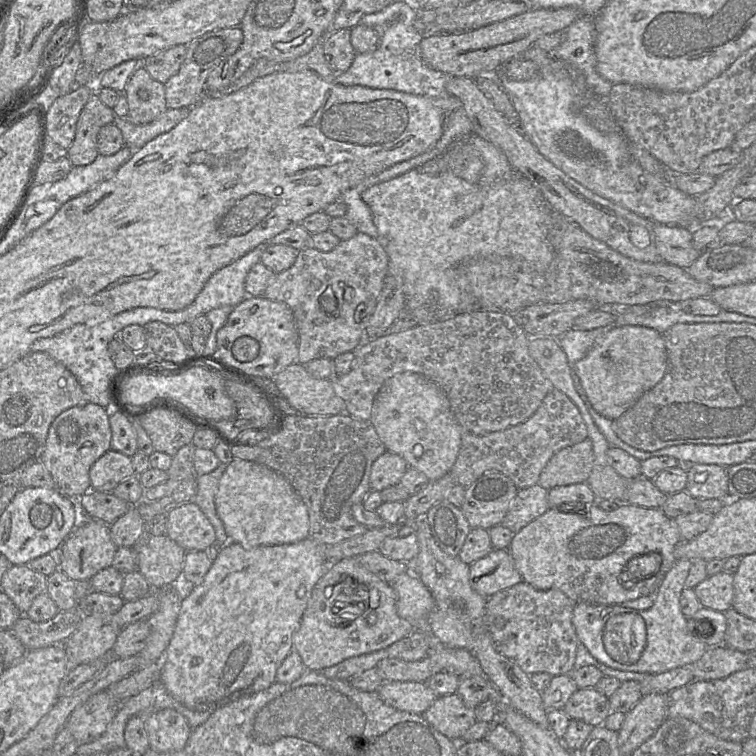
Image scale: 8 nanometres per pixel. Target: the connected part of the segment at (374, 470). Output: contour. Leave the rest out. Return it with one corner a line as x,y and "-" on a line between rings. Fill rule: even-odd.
386,451
372,464
370,473
371,490
381,491
400,482
408,469
408,463
400,455

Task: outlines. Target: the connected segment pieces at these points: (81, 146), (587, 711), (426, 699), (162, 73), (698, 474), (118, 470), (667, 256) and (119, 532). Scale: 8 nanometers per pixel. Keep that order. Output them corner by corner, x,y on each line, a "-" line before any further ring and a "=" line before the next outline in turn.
94,92
82,109
76,124
75,137
67,149
67,156
73,166
91,164
98,156
98,133
106,124
113,123
113,108
106,106
=
597,688
578,689
562,709
571,720
601,726
611,713
609,698
=
386,681
377,693
386,704
418,714
423,714
438,697
424,682
417,681
=
187,45
173,46
145,58
143,67
153,79
164,84
179,71
181,64
185,60
186,52
=
694,464
687,472
685,491
695,499
720,499
724,505
728,499
728,468
717,464
=
110,449
90,468
91,490
112,492
119,483
134,474
132,457
=
654,224
656,247
664,262
686,269
701,255
693,246
693,229
=
131,505
124,515
110,525
110,533
117,547
132,547
144,536
144,520
137,505

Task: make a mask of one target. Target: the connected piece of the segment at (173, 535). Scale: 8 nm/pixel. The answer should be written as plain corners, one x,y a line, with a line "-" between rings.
194,501
182,503
168,513
166,535
186,551
202,550
216,543
214,527

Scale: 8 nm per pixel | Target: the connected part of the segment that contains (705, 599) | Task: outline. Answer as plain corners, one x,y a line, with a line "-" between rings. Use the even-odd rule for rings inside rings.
725,571
708,576
695,588
702,607
724,613
733,608
734,575

